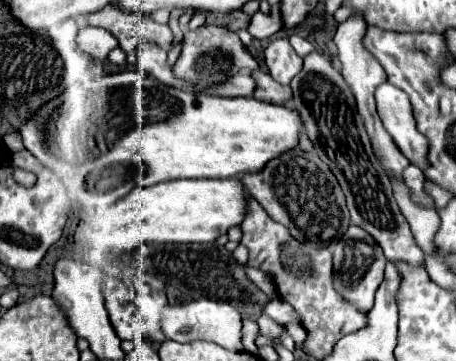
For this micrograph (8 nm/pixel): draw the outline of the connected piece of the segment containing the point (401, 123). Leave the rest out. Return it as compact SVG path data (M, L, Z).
M385 83L377 87L375 99L381 121L401 153L411 161L411 165L417 165L421 171L425 171L425 167L429 165L429 141L415 127L411 103L405 91L391 83Z

